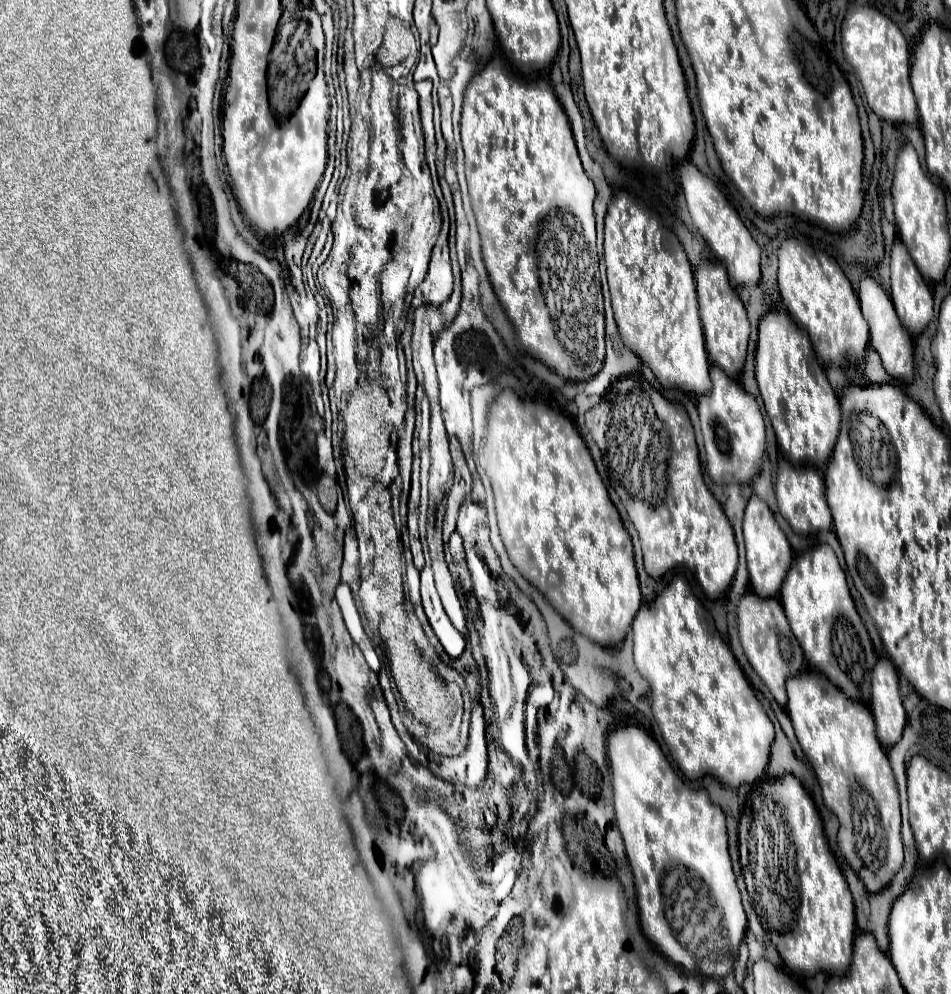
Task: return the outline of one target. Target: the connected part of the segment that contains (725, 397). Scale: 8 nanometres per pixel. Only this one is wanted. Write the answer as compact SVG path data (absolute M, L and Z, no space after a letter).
M716 364L710 366L712 390L698 396L700 426L704 436L704 448L708 456L708 472L714 482L750 482L760 468L766 448L766 426L760 414L760 406L752 394L744 390L738 380L732 380Z

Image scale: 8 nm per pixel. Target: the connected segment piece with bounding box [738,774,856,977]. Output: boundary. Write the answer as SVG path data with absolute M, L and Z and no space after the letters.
M786 774L782 778L758 778L750 786L750 794L738 820L738 848L746 888L768 890L768 886L772 886L772 882L776 882L780 874L788 874L788 882L792 882L792 846L796 846L796 878L800 878L800 890L796 890L796 910L792 910L792 926L788 926L788 930L776 930L776 938L770 940L778 948L784 966L794 974L812 977L822 970L832 974L844 974L852 958L852 940L856 928L854 904L846 878L828 848L820 814L810 794L792 774Z

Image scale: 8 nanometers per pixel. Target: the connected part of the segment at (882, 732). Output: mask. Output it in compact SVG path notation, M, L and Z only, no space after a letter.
M878 658L872 672L872 714L876 718L876 734L880 744L890 748L902 738L902 730L906 726L898 672L890 658Z

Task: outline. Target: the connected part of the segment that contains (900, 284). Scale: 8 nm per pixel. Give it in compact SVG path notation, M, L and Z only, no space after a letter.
M896 238L894 246L892 246L892 254L890 254L890 272L892 272L892 288L890 288L890 296L894 302L894 308L898 312L898 318L902 320L904 328L908 328L910 334L920 334L932 320L932 312L934 312L934 302L932 302L932 294L928 284L924 282L922 274L916 270L916 264L912 262L912 256L908 254L906 246L900 242L900 238Z

